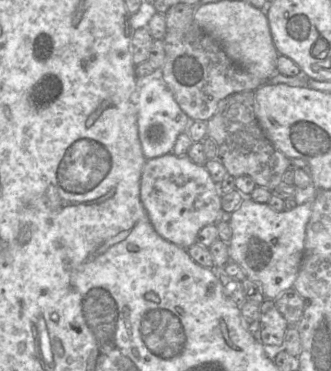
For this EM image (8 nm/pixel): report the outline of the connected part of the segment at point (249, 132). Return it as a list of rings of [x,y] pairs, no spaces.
[[[254,92],[234,93],[222,100],[217,112],[207,121],[207,137],[212,138],[216,142],[217,157],[215,160],[225,167],[230,176],[249,176],[254,180],[256,186],[273,190],[282,182],[284,172],[292,167],[291,160],[273,146],[260,126],[255,113]]]

